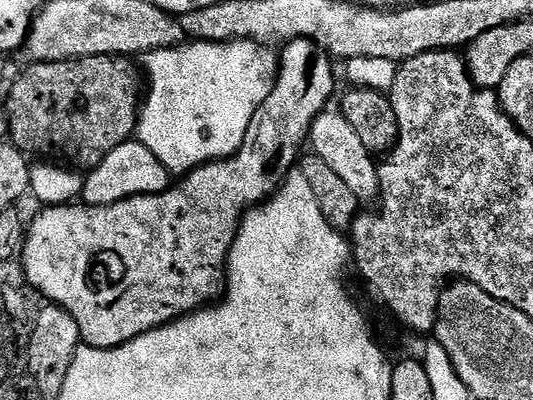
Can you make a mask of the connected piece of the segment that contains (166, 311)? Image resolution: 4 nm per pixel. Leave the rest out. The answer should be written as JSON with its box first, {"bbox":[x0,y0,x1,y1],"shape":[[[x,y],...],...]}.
{"bbox":[22,39,337,347],"shape":[[[296,39],[293,43],[287,44],[279,52],[278,70],[274,76],[272,91],[262,101],[262,105],[254,113],[252,124],[248,127],[246,137],[242,145],[234,155],[228,156],[214,163],[203,163],[200,167],[195,167],[193,171],[187,172],[184,179],[168,188],[167,191],[157,195],[139,195],[118,201],[114,205],[102,205],[101,207],[90,207],[87,205],[61,205],[59,207],[45,206],[44,211],[27,228],[22,244],[22,266],[28,278],[29,288],[33,292],[41,291],[45,295],[49,304],[66,309],[74,321],[78,321],[81,340],[90,347],[120,347],[123,343],[128,343],[131,339],[136,339],[140,335],[150,333],[154,329],[172,323],[175,319],[183,319],[184,316],[192,314],[194,311],[201,310],[205,305],[221,298],[222,292],[226,287],[225,267],[228,261],[228,250],[232,247],[232,242],[236,240],[236,234],[240,228],[240,221],[246,212],[271,199],[280,190],[285,179],[293,174],[296,158],[300,155],[300,146],[305,146],[312,130],[312,123],[329,106],[328,103],[337,94],[336,75],[332,72],[333,60],[327,51],[320,50],[320,46],[312,42],[311,39]]]}

